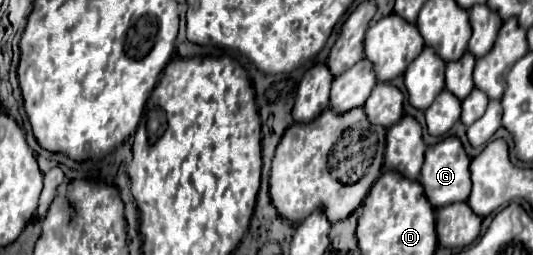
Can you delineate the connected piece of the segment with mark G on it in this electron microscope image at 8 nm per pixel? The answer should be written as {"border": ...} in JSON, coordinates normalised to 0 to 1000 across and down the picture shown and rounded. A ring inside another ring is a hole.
{"border":[[[839,533],[801,580],[786,714],[794,722],[797,761],[812,808],[839,808],[846,792],[872,792],[880,776],[880,753],[884,753],[880,635],[884,620],[869,588],[869,565],[857,533]]]}

